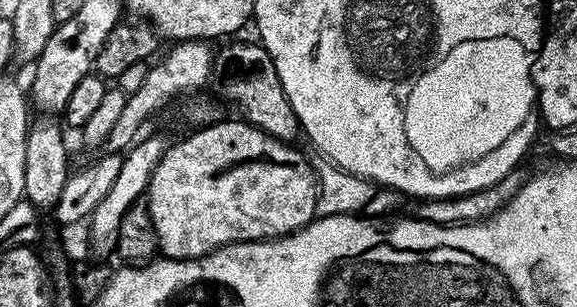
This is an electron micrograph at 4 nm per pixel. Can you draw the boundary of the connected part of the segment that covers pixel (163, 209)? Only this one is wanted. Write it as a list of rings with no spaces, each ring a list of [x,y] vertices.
[[[225,119],[197,128],[189,137],[181,139],[177,145],[169,144],[164,154],[160,157],[158,167],[154,167],[152,178],[148,184],[146,200],[149,205],[149,213],[153,217],[154,231],[157,235],[159,252],[165,258],[173,261],[195,261],[198,257],[204,257],[207,253],[213,253],[216,249],[222,249],[226,245],[236,245],[240,241],[275,241],[278,237],[286,237],[289,233],[296,233],[299,229],[309,225],[317,216],[316,196],[317,182],[316,172],[307,156],[299,153],[295,144],[287,141],[279,141],[277,137],[271,137],[261,129],[255,129],[243,119]]]

